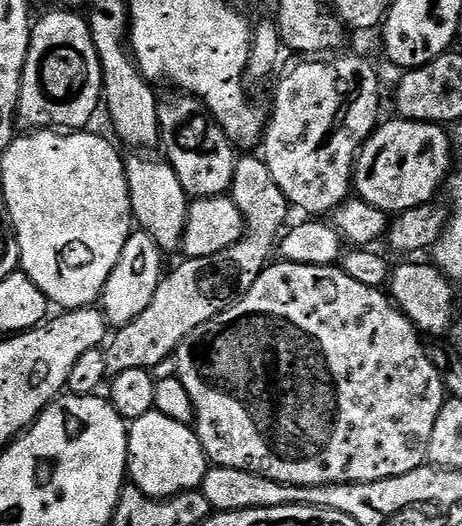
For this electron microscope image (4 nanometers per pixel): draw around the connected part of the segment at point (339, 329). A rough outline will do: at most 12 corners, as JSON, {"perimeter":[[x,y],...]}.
{"perimeter":[[268,264],[174,351],[211,465],[313,487],[427,461],[419,330]]}

